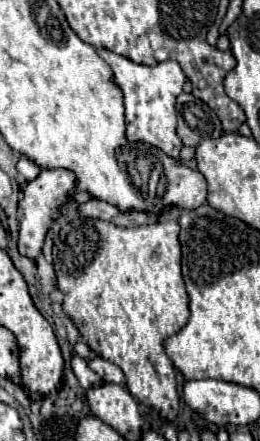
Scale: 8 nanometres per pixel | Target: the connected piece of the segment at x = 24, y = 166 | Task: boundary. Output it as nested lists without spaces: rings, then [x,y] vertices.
[[[21,157],[21,159],[19,159],[19,163],[17,163],[17,173],[19,173],[25,181],[35,179],[35,177],[39,175],[39,171],[41,171],[41,167],[39,167],[39,165],[35,165],[33,161],[29,161],[27,157]]]

